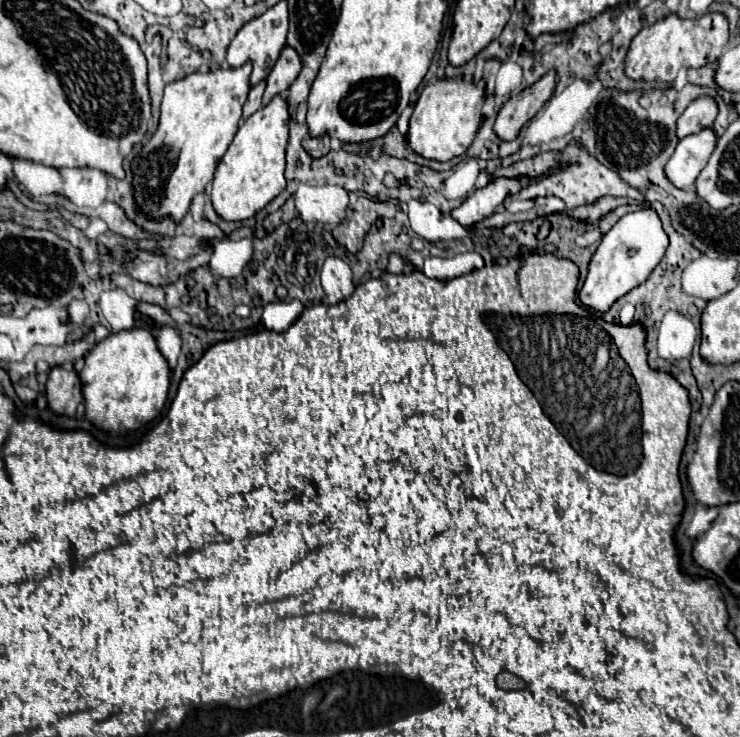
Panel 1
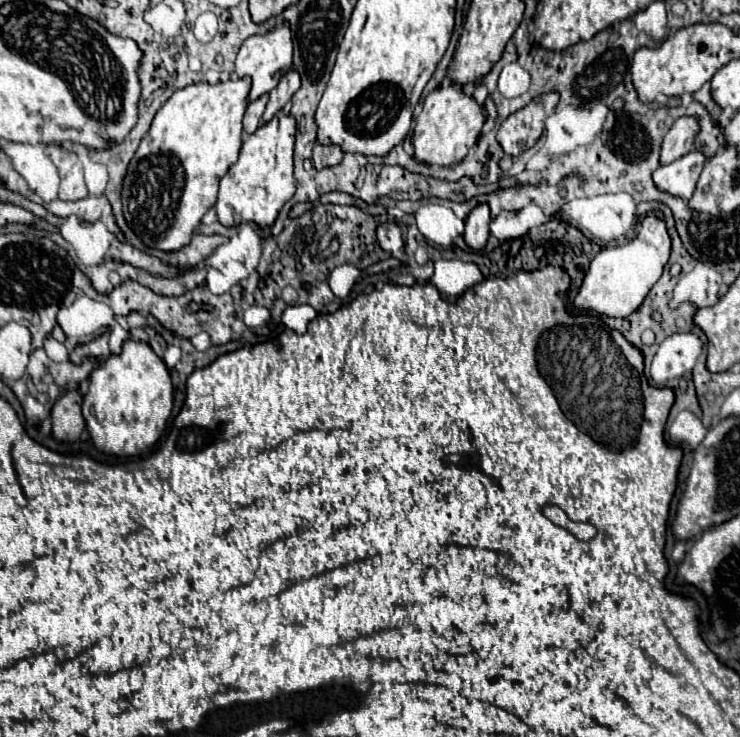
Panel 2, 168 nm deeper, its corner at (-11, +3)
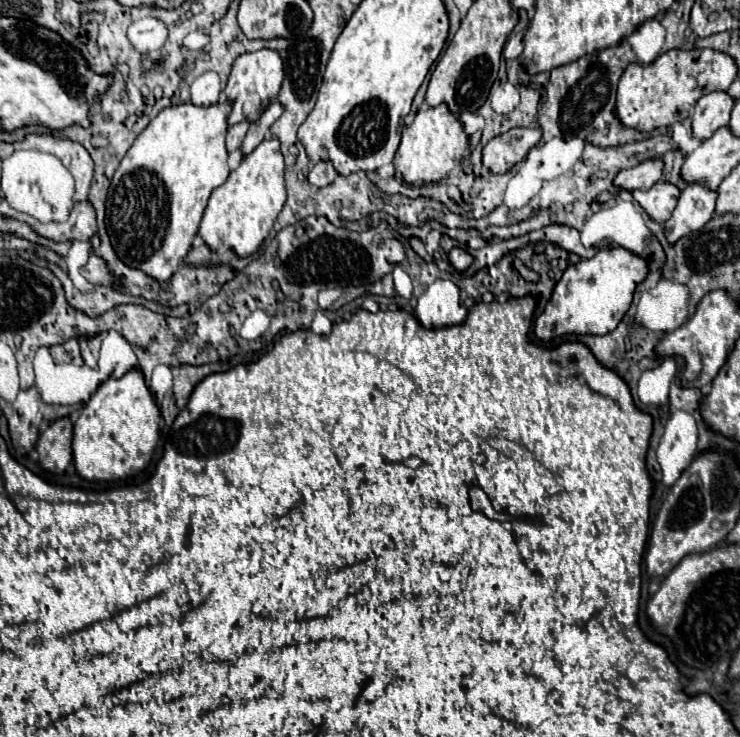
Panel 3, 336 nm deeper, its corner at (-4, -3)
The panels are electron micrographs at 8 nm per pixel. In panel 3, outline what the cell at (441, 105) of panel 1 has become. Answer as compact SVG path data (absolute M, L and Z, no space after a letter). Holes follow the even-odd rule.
M446 105L422 109L412 125L402 131L402 141L394 157L394 169L400 173L402 181L412 183L440 183L450 175L450 171L462 161L468 151L468 137L462 123L448 111Z

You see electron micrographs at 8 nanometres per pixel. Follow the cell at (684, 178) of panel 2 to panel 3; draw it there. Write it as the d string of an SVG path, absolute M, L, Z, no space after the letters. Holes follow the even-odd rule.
M658 181L652 189L648 191L634 191L632 197L640 203L640 207L654 219L656 223L666 223L678 203L678 187Z

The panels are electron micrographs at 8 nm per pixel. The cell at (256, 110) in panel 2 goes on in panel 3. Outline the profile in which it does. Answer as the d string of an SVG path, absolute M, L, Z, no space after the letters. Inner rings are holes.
M242 121L242 123L238 123L238 125L228 129L228 135L226 135L226 149L228 149L228 153L236 151L242 145L242 139L244 139L244 135L248 131L248 125L250 125L248 121Z

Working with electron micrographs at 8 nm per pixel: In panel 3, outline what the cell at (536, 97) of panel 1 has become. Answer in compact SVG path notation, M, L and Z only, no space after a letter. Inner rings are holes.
M510 129L498 135L482 149L482 163L490 173L508 173L516 163L520 163L532 147L538 145L542 133L540 129Z

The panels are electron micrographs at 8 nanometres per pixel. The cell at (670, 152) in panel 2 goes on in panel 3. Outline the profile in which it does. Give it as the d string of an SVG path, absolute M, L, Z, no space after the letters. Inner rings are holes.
M646 159L638 163L636 167L624 169L614 177L614 187L616 189L626 189L626 191L648 191L654 183L658 183L662 177L662 161L652 161Z

